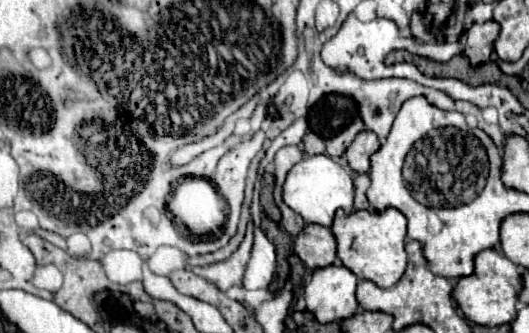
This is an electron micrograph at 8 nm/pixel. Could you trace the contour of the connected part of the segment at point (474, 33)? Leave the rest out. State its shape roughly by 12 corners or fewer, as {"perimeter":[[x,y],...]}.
{"perimeter":[[474,23],[466,31],[464,55],[472,67],[490,61],[500,27]]}

